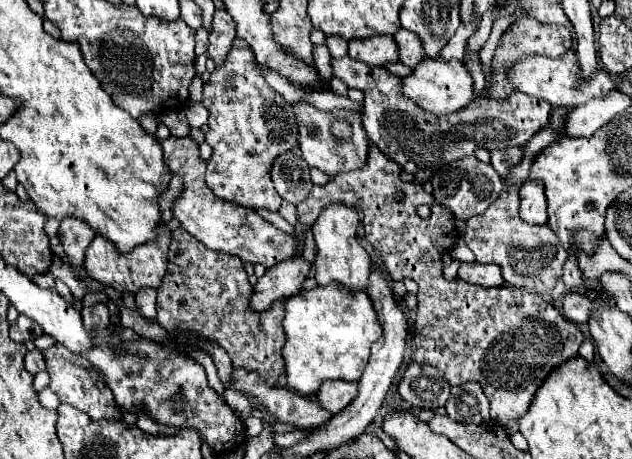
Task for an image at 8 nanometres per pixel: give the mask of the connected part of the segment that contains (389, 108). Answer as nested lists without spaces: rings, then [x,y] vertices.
[[[351,57],[333,59],[331,63],[335,77],[345,81],[347,87],[355,87],[365,93],[363,127],[371,143],[375,143],[379,151],[393,159],[401,169],[411,173],[417,183],[429,181],[431,175],[443,165],[475,155],[477,149],[495,151],[521,147],[533,133],[547,125],[553,109],[543,99],[515,91],[503,101],[481,97],[459,113],[439,117],[419,109],[409,97],[403,97],[401,79],[385,67],[371,67],[361,61],[351,61]]]

